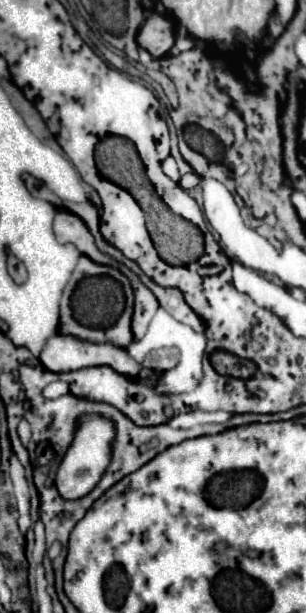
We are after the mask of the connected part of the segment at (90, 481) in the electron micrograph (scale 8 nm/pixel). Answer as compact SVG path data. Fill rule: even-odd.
M82 415L82 419L78 419L78 431L74 433L74 439L72 439L68 451L66 451L62 463L58 465L58 473L56 473L56 481L54 481L58 493L64 499L80 499L96 487L96 483L104 475L106 467L110 465L114 431L116 431L114 421L106 419L104 415Z

